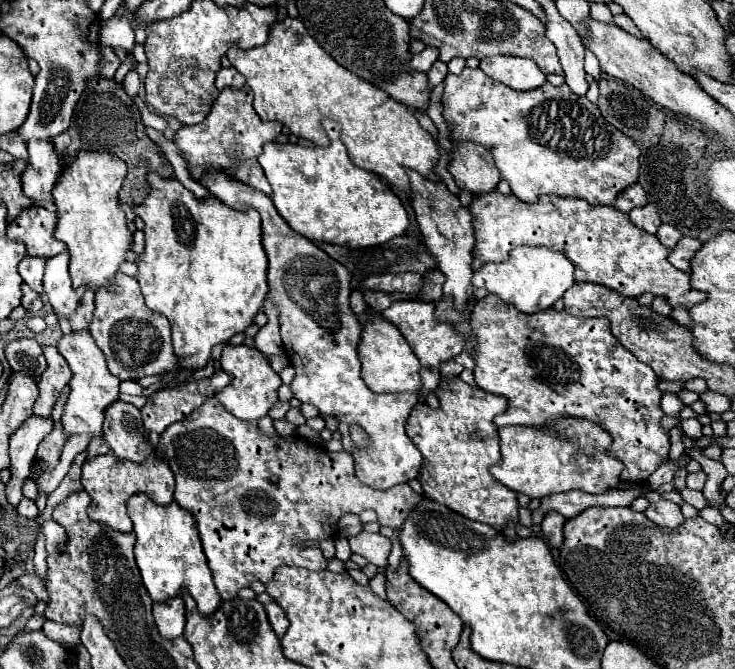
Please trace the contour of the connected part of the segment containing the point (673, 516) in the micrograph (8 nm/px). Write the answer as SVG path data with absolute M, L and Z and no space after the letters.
M659 499L655 503L651 503L645 511L645 515L659 527L669 527L669 529L675 529L681 525L683 521L683 515L681 515L681 509L677 503L673 501L667 501L667 499Z

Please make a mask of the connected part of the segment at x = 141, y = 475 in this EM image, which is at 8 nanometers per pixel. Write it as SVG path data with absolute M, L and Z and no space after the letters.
M113 453L93 457L93 459L85 461L85 465L83 465L81 483L91 497L91 505L87 509L89 517L97 523L105 523L107 527L111 527L113 531L119 531L119 533L133 531L131 519L125 511L125 503L131 495L145 493L157 505L169 505L173 501L173 491L175 491L175 479L173 479L169 465L163 459L157 459L155 455L151 455L141 465L133 463L133 461L119 461Z

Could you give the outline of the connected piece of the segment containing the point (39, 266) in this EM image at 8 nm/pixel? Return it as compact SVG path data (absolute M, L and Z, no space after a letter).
M27 255L19 263L19 275L37 293L43 293L43 271L45 271L45 259L43 257L29 257Z

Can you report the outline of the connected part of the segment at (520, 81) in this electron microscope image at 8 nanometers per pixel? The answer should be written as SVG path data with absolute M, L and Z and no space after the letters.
M495 55L495 57L483 59L479 67L491 79L497 79L499 83L505 83L517 91L531 91L541 87L547 81L545 75L539 71L539 67L531 59L523 59L523 57Z

